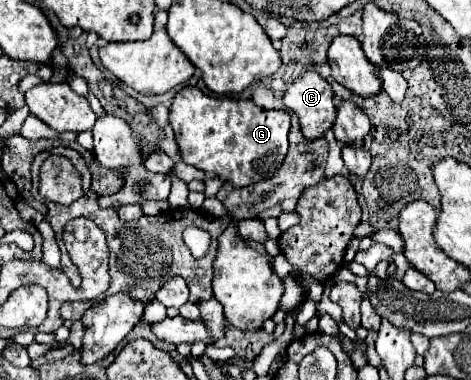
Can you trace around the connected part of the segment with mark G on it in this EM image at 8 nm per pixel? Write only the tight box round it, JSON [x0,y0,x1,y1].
[170,86,290,188]

